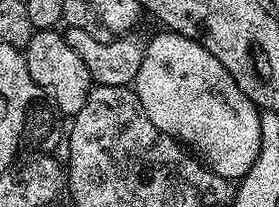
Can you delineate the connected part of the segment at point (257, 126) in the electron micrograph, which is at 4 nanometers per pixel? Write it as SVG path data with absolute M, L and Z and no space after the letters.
M159 31L155 38L147 41L147 50L145 51L145 59L141 59L141 71L137 71L133 82L133 88L137 99L141 99L141 107L145 107L145 115L149 115L153 127L157 127L165 135L175 138L176 141L182 143L194 156L200 158L208 169L212 169L217 175L221 175L225 180L232 183L238 182L249 171L249 167L253 167L253 163L257 159L257 155L261 151L261 110L259 106L254 105L245 95L245 91L241 91L241 87L237 87L237 83L233 79L233 75L229 75L229 71L225 71L225 67L221 67L221 59L217 59L213 55L209 55L209 51L201 43L197 43L193 39L189 39L180 33L172 33L170 31Z

